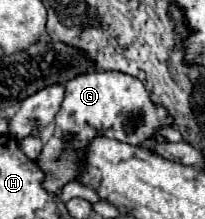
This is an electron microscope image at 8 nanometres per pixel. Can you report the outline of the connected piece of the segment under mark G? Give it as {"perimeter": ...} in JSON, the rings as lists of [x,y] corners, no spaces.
{"perimeter":[[[89,72],[87,76],[77,76],[65,84],[65,98],[61,110],[55,116],[55,132],[37,158],[37,166],[43,172],[41,186],[57,196],[61,188],[69,182],[77,182],[85,168],[85,158],[89,144],[97,136],[115,138],[119,142],[141,146],[145,140],[167,142],[159,132],[163,126],[171,126],[173,118],[167,108],[153,104],[143,82],[123,74],[123,72]]]}

